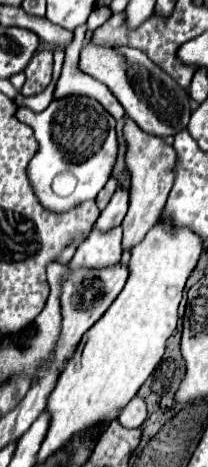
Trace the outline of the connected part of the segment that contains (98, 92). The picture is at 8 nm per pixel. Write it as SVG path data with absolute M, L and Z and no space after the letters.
M86 25L78 27L74 31L74 41L66 47L66 59L62 65L60 79L56 83L54 99L62 99L68 95L86 95L86 97L100 101L116 119L122 119L124 109L120 107L120 101L114 99L112 91L108 91L104 87L104 83L94 81L90 75L84 75L84 71L80 71L80 67L78 67L80 49L84 45L84 33L86 33Z

